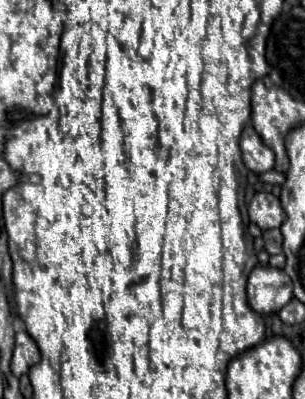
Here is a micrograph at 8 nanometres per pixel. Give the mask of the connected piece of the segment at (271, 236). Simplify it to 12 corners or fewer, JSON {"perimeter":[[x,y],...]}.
{"perimeter":[[279,228],[263,232],[265,250],[273,256],[281,252]]}

